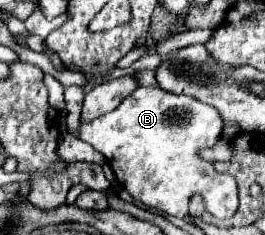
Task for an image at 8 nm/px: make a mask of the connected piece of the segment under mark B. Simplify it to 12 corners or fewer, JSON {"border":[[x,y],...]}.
{"border":[[141,86],[77,138],[147,208],[201,194],[229,218],[235,180],[199,156],[223,120]]}

